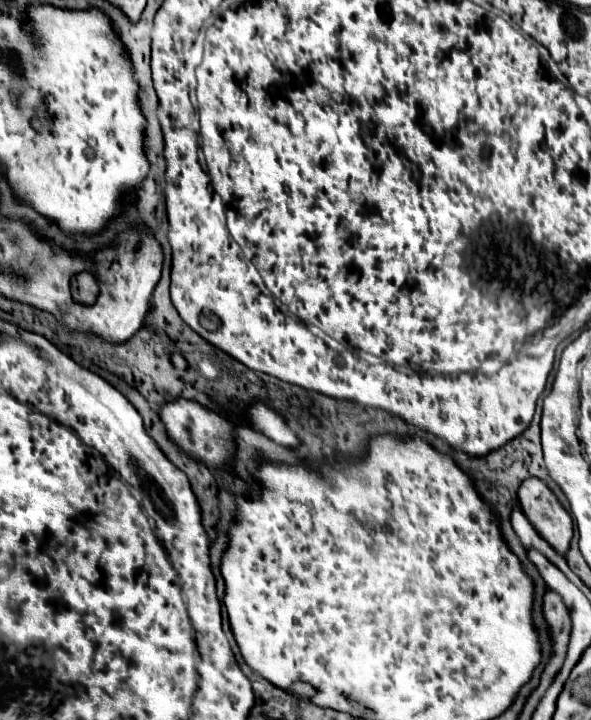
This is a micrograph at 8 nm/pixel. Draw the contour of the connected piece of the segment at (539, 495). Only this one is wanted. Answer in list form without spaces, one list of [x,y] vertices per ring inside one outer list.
[[[528,478],[518,490],[518,500],[524,516],[538,530],[538,534],[564,556],[572,540],[572,518],[560,506],[556,496],[540,480]]]

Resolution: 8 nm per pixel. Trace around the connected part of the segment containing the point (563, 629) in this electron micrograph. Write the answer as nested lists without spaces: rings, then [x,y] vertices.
[[[546,592],[544,594],[544,620],[550,628],[550,640],[552,640],[552,654],[548,660],[548,666],[540,678],[540,686],[534,690],[534,694],[538,694],[538,698],[544,694],[544,690],[550,686],[554,674],[560,670],[562,662],[564,662],[564,652],[566,652],[566,644],[568,644],[568,636],[570,636],[570,616],[568,616],[568,608],[564,606],[562,598],[556,592]]]

